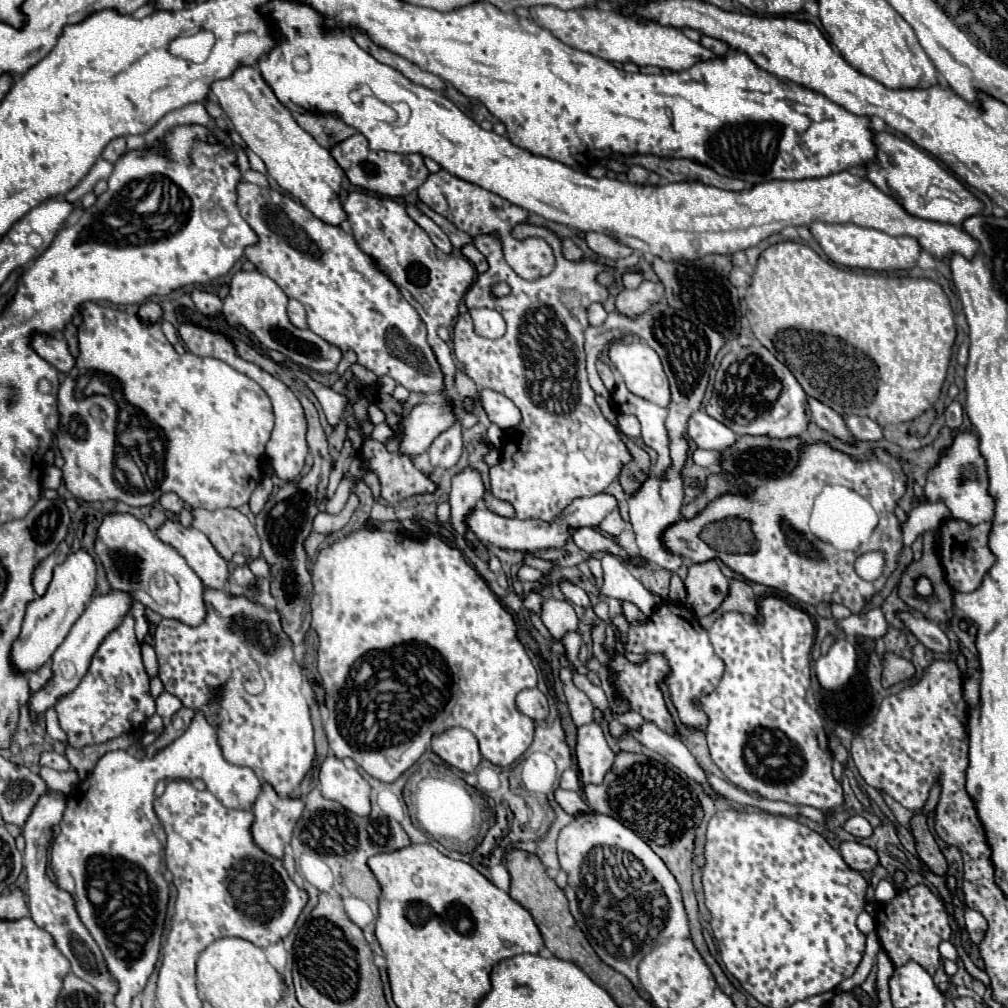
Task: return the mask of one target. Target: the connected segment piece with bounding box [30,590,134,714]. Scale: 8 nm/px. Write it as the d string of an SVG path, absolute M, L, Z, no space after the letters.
M110 590L108 594L94 596L94 598L90 600L90 604L86 606L84 614L76 620L76 624L72 626L70 634L66 636L66 640L58 646L58 650L56 650L54 656L52 656L50 666L52 666L52 670L54 670L54 678L52 678L40 692L36 692L36 694L30 698L30 710L32 710L32 714L44 714L50 706L56 704L56 700L58 700L60 696L72 692L72 690L80 684L82 676L86 674L86 670L88 670L88 666L90 666L90 660L92 660L92 656L94 656L98 644L100 644L114 628L118 628L118 624L122 622L122 616L126 616L126 614L130 612L132 604L134 604L132 596L130 596L128 592L122 592L122 590Z

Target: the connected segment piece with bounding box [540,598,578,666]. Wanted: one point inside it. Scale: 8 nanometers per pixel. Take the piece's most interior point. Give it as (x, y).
(559, 617)

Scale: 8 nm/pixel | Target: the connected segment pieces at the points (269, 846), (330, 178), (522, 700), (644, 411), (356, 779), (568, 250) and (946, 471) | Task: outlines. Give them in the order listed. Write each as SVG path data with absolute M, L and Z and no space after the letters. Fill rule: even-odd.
M262 784L262 794L252 806L254 822L250 828L254 844L266 854L282 860L284 846L292 838L294 824L304 810L302 800L280 798L268 784Z
M238 68L230 78L214 82L212 92L218 96L226 118L232 122L248 148L264 160L268 174L278 182L278 186L298 198L318 220L332 226L342 226L346 220L346 212L338 198L344 178L342 168L326 148L322 148L306 130L296 124L290 110L262 80L258 68Z
M530 688L530 690L522 690L516 698L518 710L526 716L530 716L532 720L546 720L548 718L548 698L538 690L538 688Z
M620 388L618 394L622 394L622 398L618 398L618 396L614 396L614 398L616 400L628 400L630 412L640 420L642 438L644 438L646 446L650 446L658 452L658 468L656 468L658 472L654 472L654 476L658 480L664 480L666 470L672 464L672 460L670 460L670 438L668 438L668 432L666 432L666 426L664 426L668 410L658 406L658 404L646 402L640 396L624 392L624 388Z
M328 756L320 766L320 790L322 790L322 796L326 796L328 800L334 800L334 802L340 802L346 810L350 810L358 816L370 814L370 784L362 778L362 774L358 770L346 768L344 762L338 760L336 756Z
M562 238L562 254L566 256L566 260L582 260L582 258L586 258L582 248L572 238Z
M972 432L966 434L956 434L952 448L948 448L938 466L930 470L928 482L924 486L926 496L940 496L946 506L950 508L952 516L956 520L964 520L970 526L990 522L994 514L994 500L988 494L988 474L986 474L986 464L984 458L978 450L978 438Z

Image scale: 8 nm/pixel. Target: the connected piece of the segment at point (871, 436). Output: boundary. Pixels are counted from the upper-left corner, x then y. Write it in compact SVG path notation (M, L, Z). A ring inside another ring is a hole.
M842 416L846 420L846 426L850 428L852 436L860 438L860 440L882 440L882 430L878 428L878 424L870 418L864 416Z

